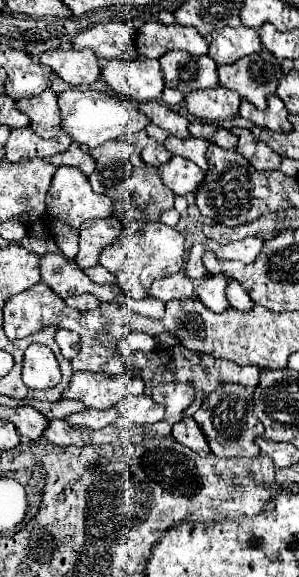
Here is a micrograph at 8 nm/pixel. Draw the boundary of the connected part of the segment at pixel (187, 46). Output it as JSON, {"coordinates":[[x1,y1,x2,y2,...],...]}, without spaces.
{"coordinates":[[145,22,137,32,137,52,145,58,161,58,169,50,207,54,207,40,191,26]]}

